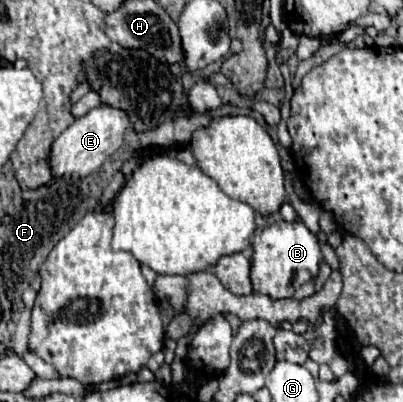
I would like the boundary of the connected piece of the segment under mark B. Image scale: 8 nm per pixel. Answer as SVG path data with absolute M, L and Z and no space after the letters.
M278 220L266 226L254 244L254 254L250 258L250 278L256 294L270 296L272 300L292 298L292 294L308 280L318 276L318 264L322 260L318 238L302 222Z

